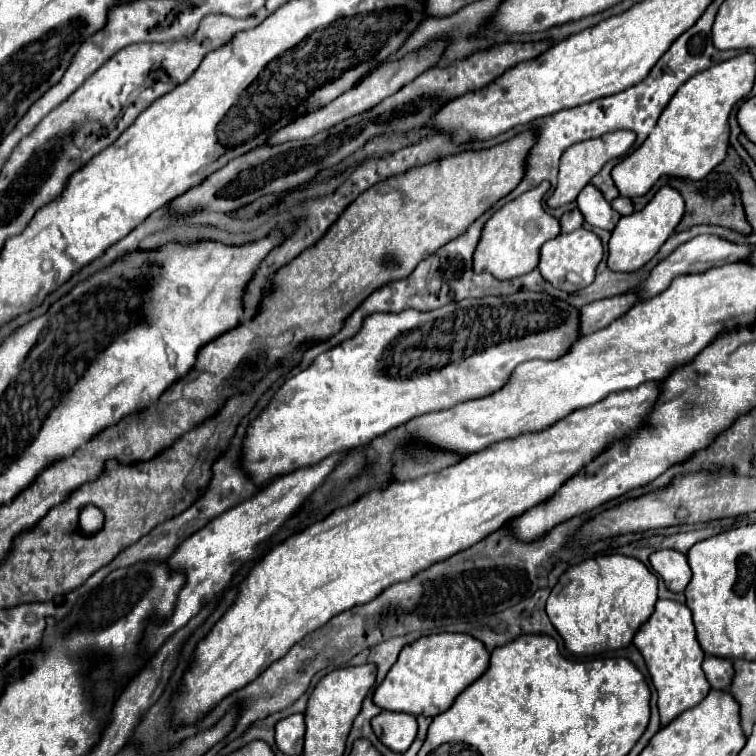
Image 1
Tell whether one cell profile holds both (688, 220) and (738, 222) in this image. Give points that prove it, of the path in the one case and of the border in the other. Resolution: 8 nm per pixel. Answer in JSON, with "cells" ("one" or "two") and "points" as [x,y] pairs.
{"cells":"one","points":[[713,215]]}

